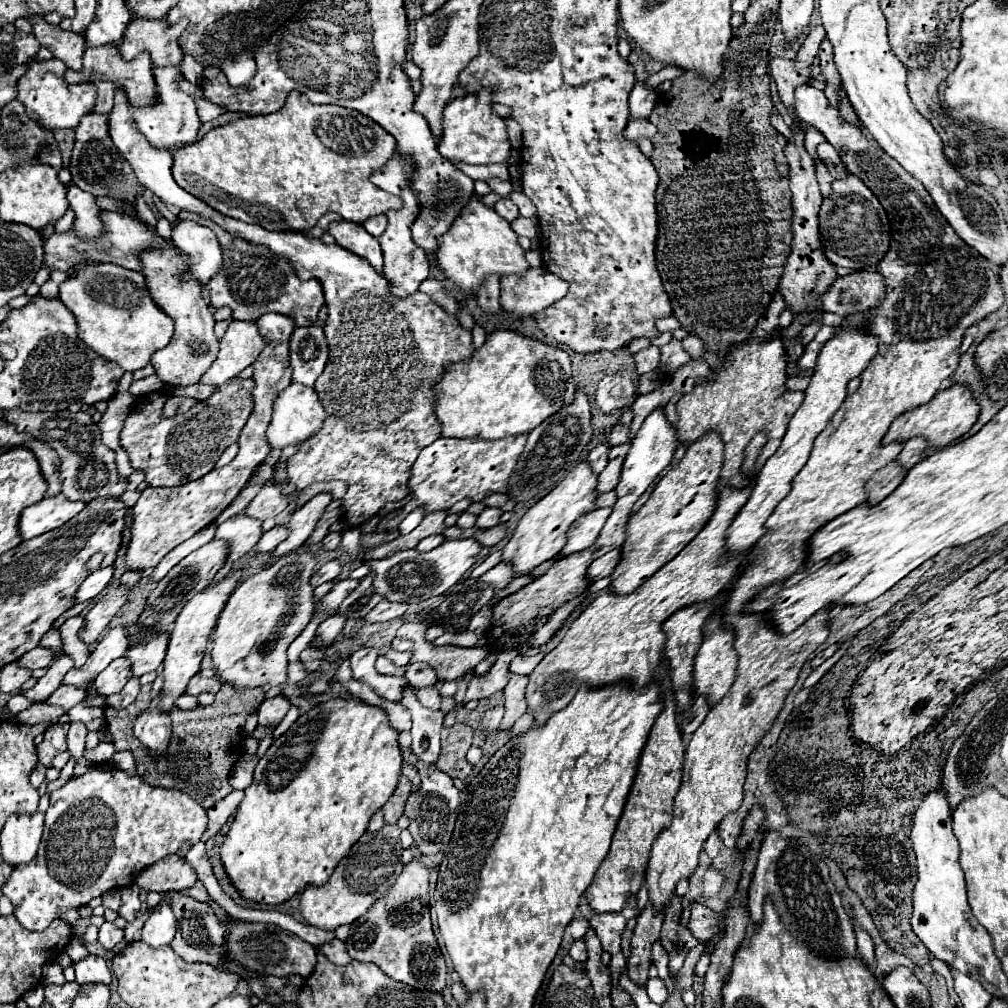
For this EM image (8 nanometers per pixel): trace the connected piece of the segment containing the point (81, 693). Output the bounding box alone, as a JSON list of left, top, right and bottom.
[48,685,86,709]

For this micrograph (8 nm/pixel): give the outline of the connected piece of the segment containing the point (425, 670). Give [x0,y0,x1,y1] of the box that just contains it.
[406,663,437,688]

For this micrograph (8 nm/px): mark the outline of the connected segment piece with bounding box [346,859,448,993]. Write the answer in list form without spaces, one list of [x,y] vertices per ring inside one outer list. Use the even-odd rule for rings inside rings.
[[[418,859],[404,865],[392,889],[350,925],[346,947],[350,957],[376,963],[394,981],[442,993],[448,973],[430,921],[430,869]]]

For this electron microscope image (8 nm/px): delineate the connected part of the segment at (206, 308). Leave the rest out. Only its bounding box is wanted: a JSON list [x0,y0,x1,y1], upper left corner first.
[140,241,218,387]

